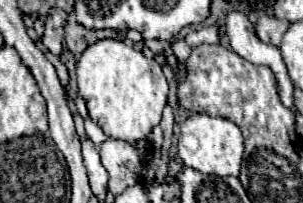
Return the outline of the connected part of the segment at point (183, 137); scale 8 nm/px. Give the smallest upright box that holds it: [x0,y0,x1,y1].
[179,115,243,177]

